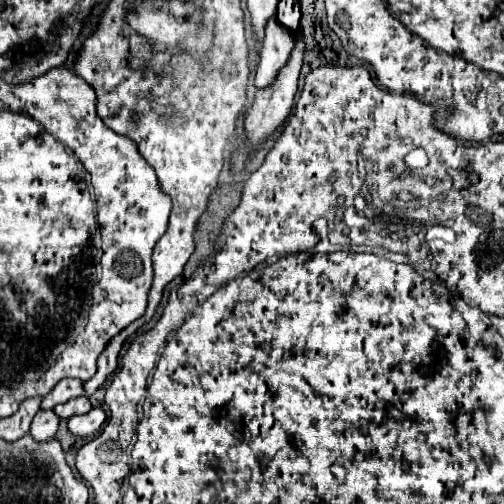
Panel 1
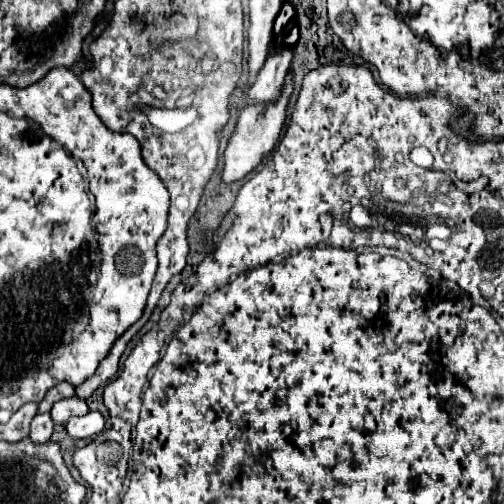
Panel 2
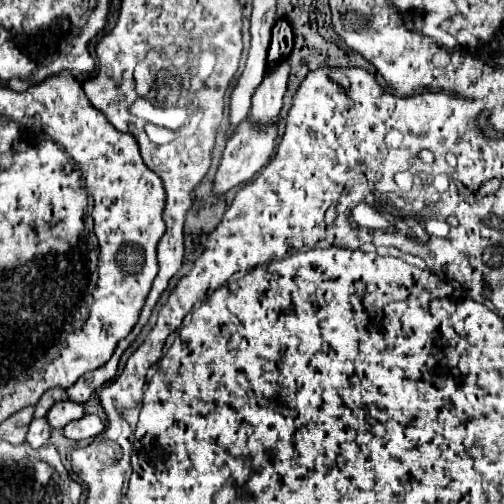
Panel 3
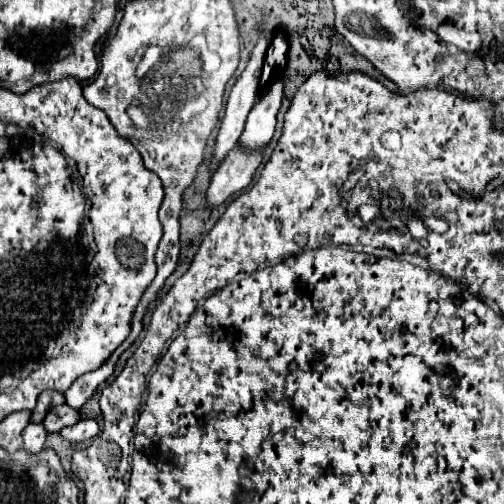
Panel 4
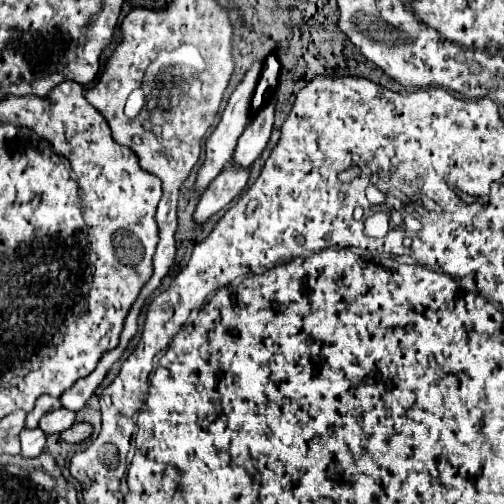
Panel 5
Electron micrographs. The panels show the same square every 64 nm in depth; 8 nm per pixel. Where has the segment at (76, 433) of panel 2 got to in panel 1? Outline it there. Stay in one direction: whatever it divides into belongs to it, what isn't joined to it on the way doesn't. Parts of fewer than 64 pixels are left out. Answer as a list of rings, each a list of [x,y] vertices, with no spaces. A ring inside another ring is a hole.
[[[92,408],[90,412],[86,414],[80,414],[80,416],[72,416],[68,420],[68,430],[80,438],[86,438],[86,436],[92,436],[94,432],[98,432],[102,428],[106,420],[106,414],[102,408]]]

